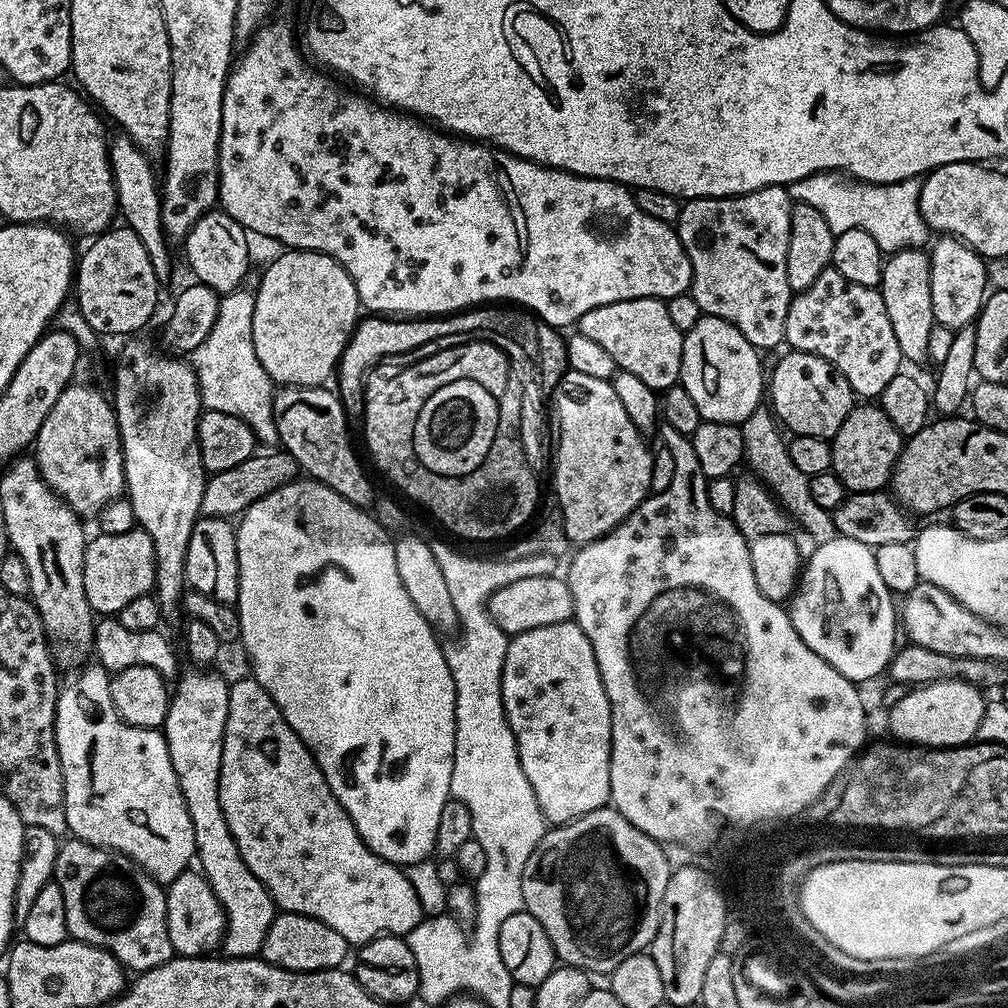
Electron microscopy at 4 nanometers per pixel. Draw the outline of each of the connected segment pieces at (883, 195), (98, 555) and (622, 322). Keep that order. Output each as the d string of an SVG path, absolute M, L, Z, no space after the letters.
M835 171L816 172L812 176L798 178L798 182L787 185L787 190L793 202L814 206L814 210L826 218L836 237L846 230L866 230L884 254L893 254L904 248L923 249L929 243L930 229L920 213L922 184L919 179L893 184L866 184Z
M137 526L126 534L96 534L93 540L91 537L84 549L84 585L88 604L96 614L118 614L134 598L149 595L156 587L156 559L150 534Z
M647 296L622 302L610 302L594 310L586 310L578 321L579 335L594 338L614 358L617 369L638 374L646 386L657 390L677 387L682 366L684 333L670 319L667 303L663 299Z

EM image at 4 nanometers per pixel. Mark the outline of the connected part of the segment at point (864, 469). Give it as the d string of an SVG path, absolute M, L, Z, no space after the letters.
M860 402L853 407L851 414L838 426L836 435L831 437L832 467L839 480L849 493L879 492L889 487L892 471L904 447L905 437L886 418L886 414L875 403Z

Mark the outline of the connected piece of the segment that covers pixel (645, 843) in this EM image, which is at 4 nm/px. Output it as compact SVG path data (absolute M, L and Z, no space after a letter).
M611 806L587 812L569 824L558 824L545 831L522 872L522 898L527 912L542 922L542 930L546 930L560 964L581 968L589 974L610 974L618 962L651 945L660 925L666 886L674 871L663 851L667 852L660 841L642 834L638 826L626 822Z

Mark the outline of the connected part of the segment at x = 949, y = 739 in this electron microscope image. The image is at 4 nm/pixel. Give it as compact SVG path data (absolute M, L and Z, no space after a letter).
M938 680L908 690L905 697L889 707L888 728L908 744L921 744L924 748L953 750L973 743L982 720L986 696L975 684L965 680Z

